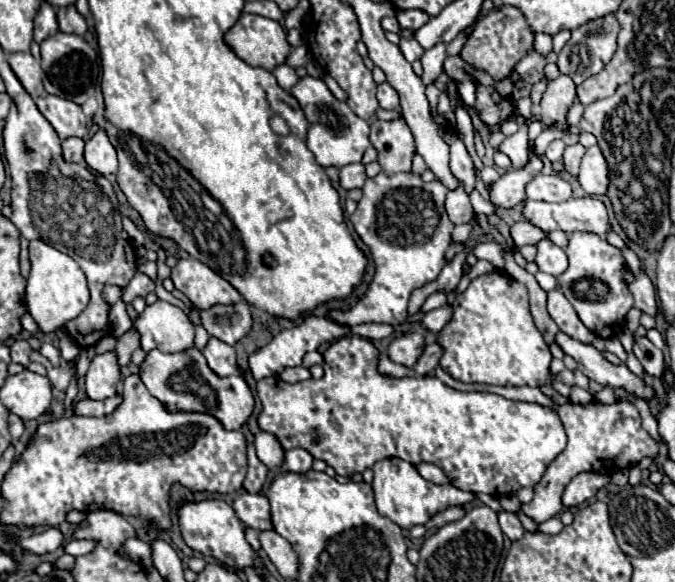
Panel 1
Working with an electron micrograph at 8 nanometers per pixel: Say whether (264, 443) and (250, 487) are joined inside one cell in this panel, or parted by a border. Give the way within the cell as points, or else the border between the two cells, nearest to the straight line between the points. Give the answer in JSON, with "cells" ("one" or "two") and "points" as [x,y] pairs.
{"cells":"two","points":[[252,443],[253,447],[255,448],[257,457],[259,458],[259,461],[261,461],[261,463],[264,463],[272,472]]}

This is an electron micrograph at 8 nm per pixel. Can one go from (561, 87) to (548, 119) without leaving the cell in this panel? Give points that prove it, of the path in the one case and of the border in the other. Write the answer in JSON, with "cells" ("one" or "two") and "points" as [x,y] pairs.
{"cells":"one","points":[[554,102]]}

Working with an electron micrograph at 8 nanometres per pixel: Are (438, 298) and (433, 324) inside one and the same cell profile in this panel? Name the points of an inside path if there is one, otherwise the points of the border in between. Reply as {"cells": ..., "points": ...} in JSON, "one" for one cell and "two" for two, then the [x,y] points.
{"cells":"two","points":[[425,313],[438,309],[439,307],[442,307],[443,305],[447,304]]}

